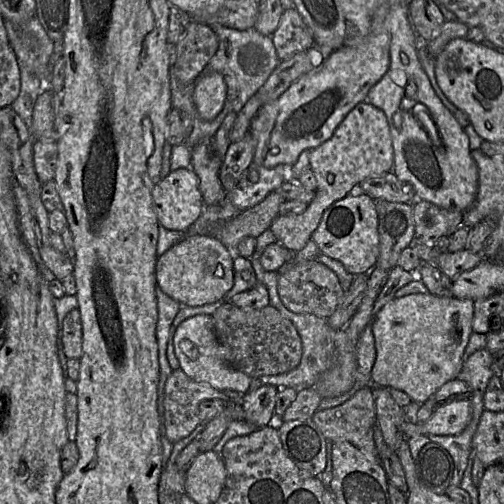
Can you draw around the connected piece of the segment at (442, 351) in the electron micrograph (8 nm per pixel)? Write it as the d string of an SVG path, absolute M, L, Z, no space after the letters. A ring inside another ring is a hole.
M410 294L388 302L375 315L372 331L376 359L371 379L376 386L393 387L422 404L444 383L458 377L469 342L474 300Z

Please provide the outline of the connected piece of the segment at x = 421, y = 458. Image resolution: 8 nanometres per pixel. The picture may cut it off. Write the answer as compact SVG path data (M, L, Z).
M429 442L422 447L415 460L417 477L422 486L437 493L445 493L451 485L454 461L440 444Z

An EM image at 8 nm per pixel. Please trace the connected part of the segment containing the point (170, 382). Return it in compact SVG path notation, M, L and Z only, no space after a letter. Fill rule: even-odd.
M180 368L172 370L165 383L163 399L165 434L172 444L187 437L200 423L203 423L199 418L199 404L210 399L222 400L224 402L222 412L225 410L230 412L231 420L244 420L241 399L230 399L207 383L193 381Z

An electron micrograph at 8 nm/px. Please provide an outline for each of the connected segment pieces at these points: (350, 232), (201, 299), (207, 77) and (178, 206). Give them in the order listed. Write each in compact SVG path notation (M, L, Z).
M354 187L349 195L337 200L324 211L311 239L323 254L340 261L349 273L357 275L370 272L380 252L378 214L374 199Z
M187 236L174 244L156 264L161 290L181 305L202 306L221 300L234 285L234 261L229 250L214 237Z
M211 72L203 74L196 80L193 102L199 116L211 121L223 109L227 96L227 85L222 74Z
M190 168L171 171L152 191L153 208L161 225L186 231L202 214L199 178Z

